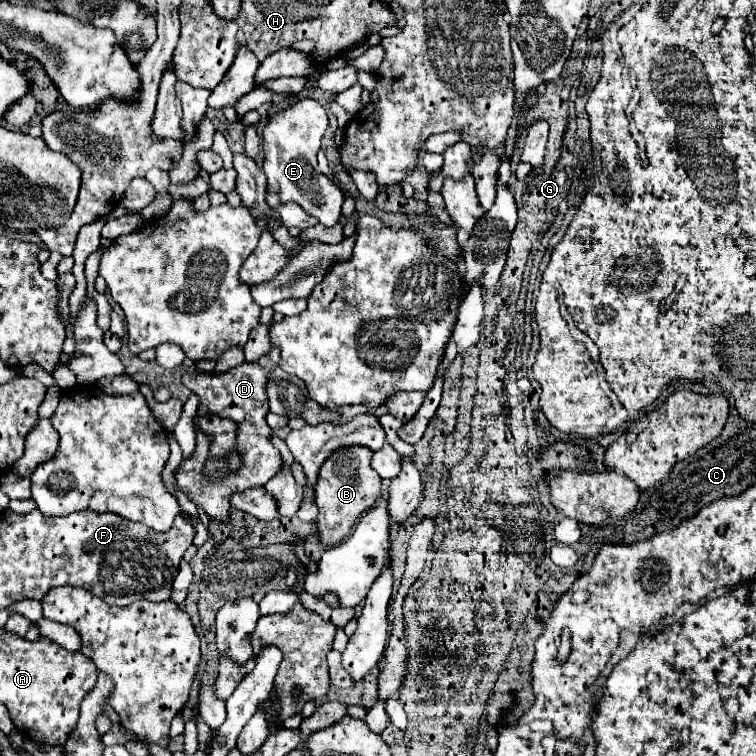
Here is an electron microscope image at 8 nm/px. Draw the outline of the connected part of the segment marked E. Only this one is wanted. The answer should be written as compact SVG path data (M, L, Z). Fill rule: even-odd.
M310 97L300 99L294 107L274 115L262 133L264 151L264 173L268 177L268 191L280 197L280 203L294 201L308 215L318 217L326 227L332 227L340 219L340 209L344 203L344 193L336 187L320 169L316 153L320 149L320 139L328 127L328 115L324 107Z

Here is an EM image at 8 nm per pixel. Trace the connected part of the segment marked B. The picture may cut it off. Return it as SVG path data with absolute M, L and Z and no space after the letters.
M348 445L342 449L336 449L320 467L318 483L316 483L316 505L320 509L318 513L318 533L322 535L322 541L328 545L340 543L348 533L352 531L354 523L362 513L370 509L370 505L376 505L380 499L380 475L370 467L372 451L362 445Z

